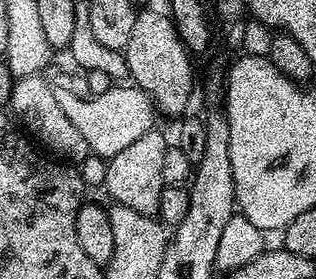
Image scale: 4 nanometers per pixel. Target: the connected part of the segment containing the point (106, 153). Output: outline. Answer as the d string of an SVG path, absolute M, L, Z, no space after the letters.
M114 85L111 89L107 89L107 93L86 97L84 94L76 95L75 92L58 86L54 95L68 120L79 129L81 136L87 141L90 152L107 161L111 157L115 157L115 153L120 153L133 142L139 141L139 137L143 137L143 133L154 130L154 112L152 110L149 110L150 112L137 111L138 92L133 91L120 91L120 86Z

